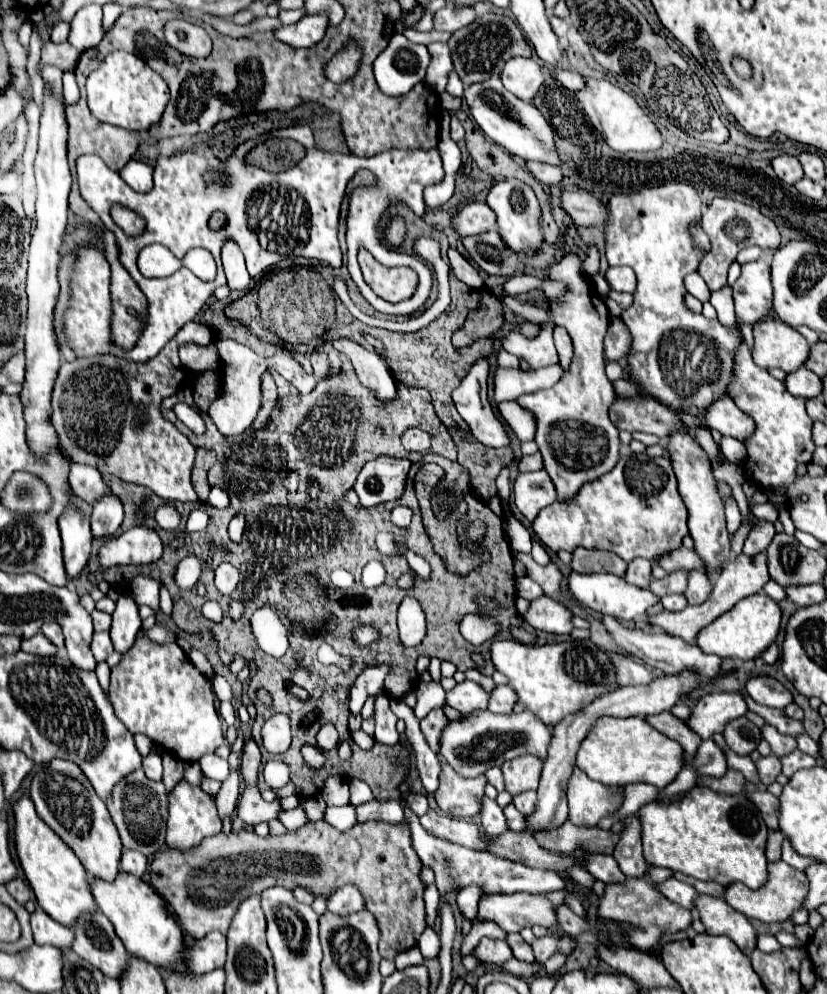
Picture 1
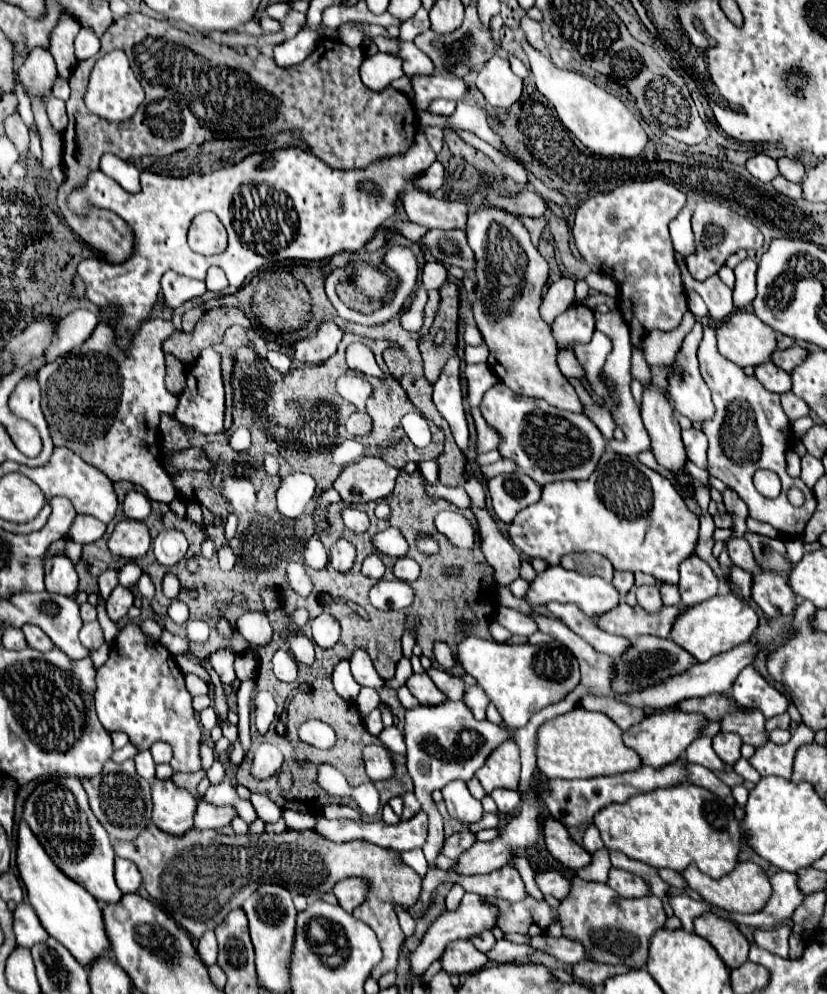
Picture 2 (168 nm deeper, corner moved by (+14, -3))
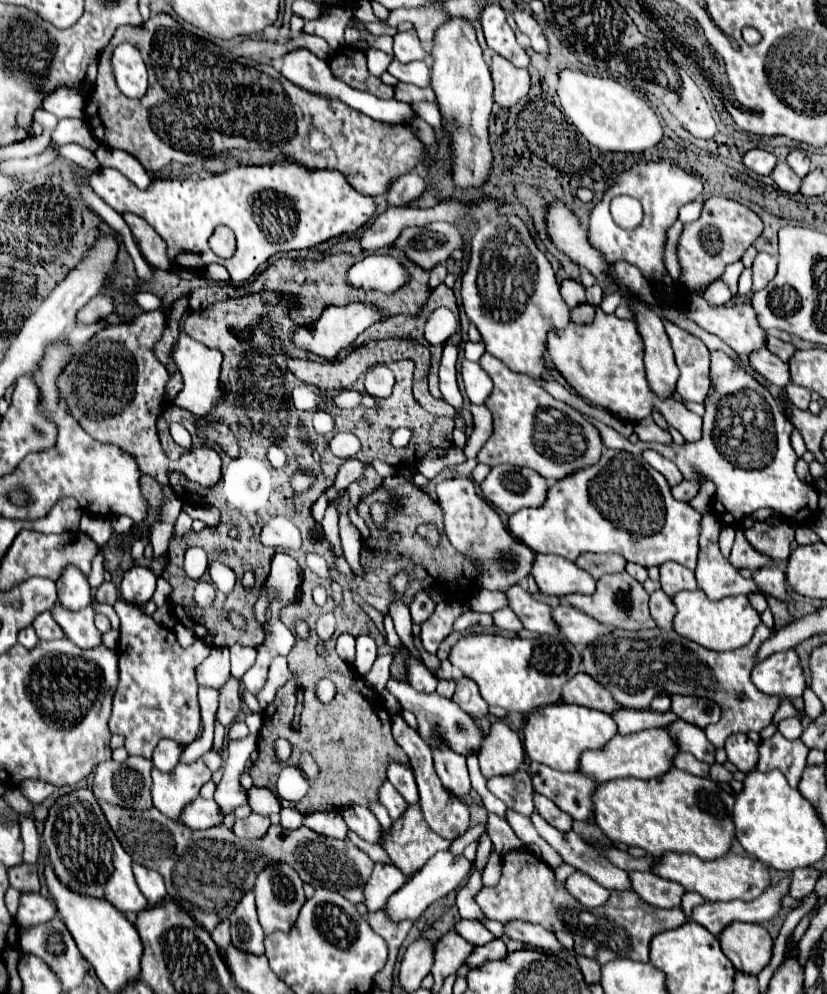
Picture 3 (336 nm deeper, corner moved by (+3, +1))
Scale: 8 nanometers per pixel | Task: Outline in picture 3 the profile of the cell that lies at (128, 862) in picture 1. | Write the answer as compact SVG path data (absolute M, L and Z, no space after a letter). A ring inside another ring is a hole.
M133 863L133 875L135 875L135 881L137 881L141 893L145 895L145 899L149 901L151 907L157 905L157 901L167 895L165 885L163 885L163 877L157 871L147 869L139 863Z

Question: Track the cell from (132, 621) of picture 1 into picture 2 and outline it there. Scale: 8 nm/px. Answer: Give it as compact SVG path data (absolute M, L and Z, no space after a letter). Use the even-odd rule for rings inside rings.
M118 585L118 587L112 591L112 595L108 597L108 601L106 601L108 617L110 617L112 621L120 621L120 619L128 613L128 609L132 607L132 603L134 603L134 591L128 589L128 587Z

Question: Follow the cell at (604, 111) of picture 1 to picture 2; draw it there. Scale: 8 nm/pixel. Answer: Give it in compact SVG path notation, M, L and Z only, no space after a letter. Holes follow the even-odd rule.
M522 41L522 47L530 59L530 67L532 67L532 75L534 75L538 91L556 107L558 117L564 123L564 127L584 147L604 157L636 157L642 153L642 149L648 143L648 137L640 121L618 97L606 93L604 89L594 85L590 79L578 73L558 69L546 55L532 49L526 41Z

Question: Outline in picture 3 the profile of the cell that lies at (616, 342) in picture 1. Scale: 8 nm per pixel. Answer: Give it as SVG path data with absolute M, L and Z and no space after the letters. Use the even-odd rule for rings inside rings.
M597 309L595 321L591 325L579 327L569 323L563 331L551 331L547 337L547 353L565 379L573 385L573 389L591 405L603 407L629 423L641 421L651 413L651 407L657 407L669 425L685 437L685 441L699 441L703 433L701 417L691 413L681 399L661 401L651 393L645 377L645 347L643 339L639 337L641 335L637 333L633 321L605 315L601 309Z

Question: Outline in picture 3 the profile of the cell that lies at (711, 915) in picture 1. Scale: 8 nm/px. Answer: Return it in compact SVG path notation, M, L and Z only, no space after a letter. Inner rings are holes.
M729 923L719 935L719 943L727 959L739 971L759 973L771 959L773 939L761 925Z

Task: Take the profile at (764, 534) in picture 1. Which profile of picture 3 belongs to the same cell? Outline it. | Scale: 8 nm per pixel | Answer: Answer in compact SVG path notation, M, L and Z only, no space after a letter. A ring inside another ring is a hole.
M735 525L735 543L733 543L729 561L731 561L733 567L737 567L737 569L747 567L747 569L753 569L753 571L757 571L757 569L761 569L761 567L765 567L765 565L773 565L773 559L771 559L771 557L759 553L757 549L751 547L751 543L747 543L741 525Z

